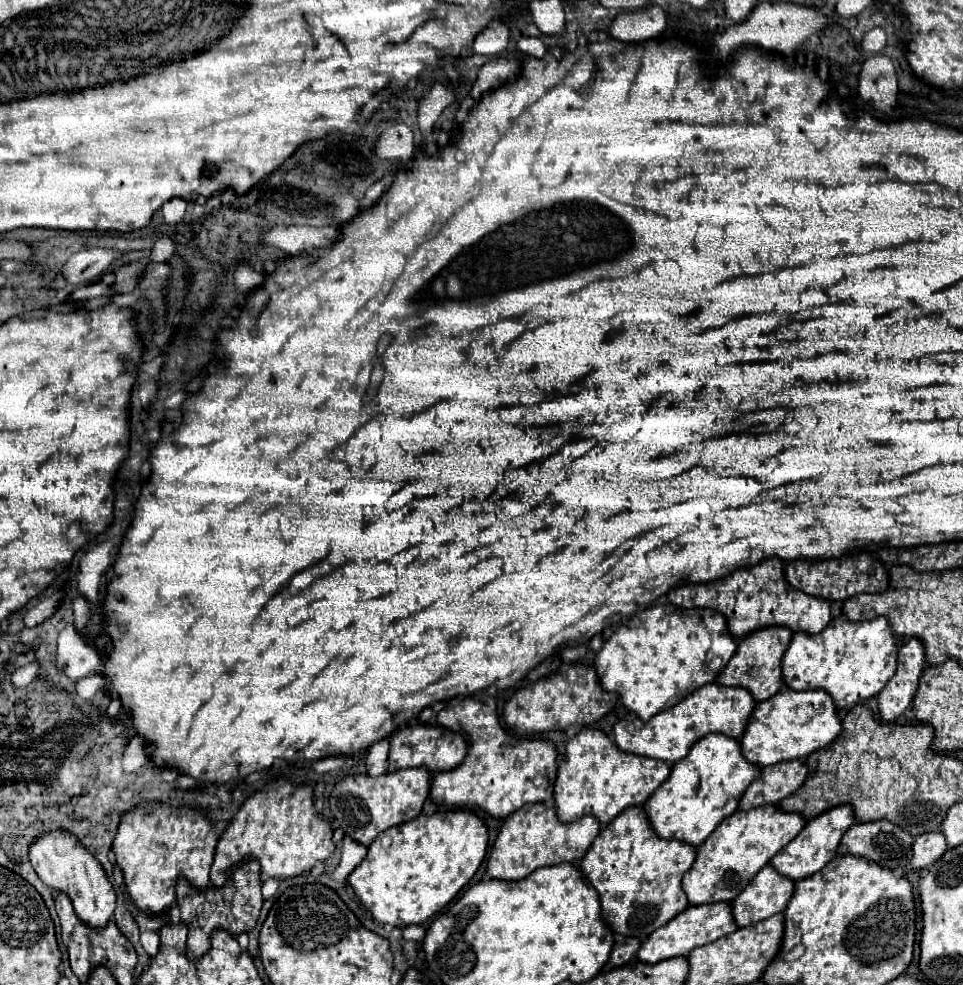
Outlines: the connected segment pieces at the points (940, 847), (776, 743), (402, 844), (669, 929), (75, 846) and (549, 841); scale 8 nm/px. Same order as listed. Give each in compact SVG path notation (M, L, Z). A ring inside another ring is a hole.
M933 831L933 833L923 833L915 839L913 843L913 857L911 857L911 865L915 869L923 869L933 865L939 857L943 857L943 853L947 851L947 841L945 835L941 831Z
M781 689L773 697L759 701L741 737L741 751L747 761L767 767L779 761L805 759L817 749L829 745L841 733L841 719L833 699L823 689L813 693L797 693L795 689Z
M443 809L443 811L437 811L433 815L419 815L415 817L413 821L407 821L407 823L401 823L401 825L394 826L387 829L383 833L379 834L378 837L369 845L369 851L367 851L367 857L355 867L355 871L349 875L349 885L355 889L355 895L361 899L361 903L365 905L365 909L371 911L373 919L379 921L379 923L391 923L395 927L407 927L407 925L413 925L413 923L425 923L427 919L435 917L443 907L447 907L455 897L457 893L469 883L469 879L477 873L477 869L481 867L483 859L485 859L485 853L487 853L487 845L489 845L489 831L487 831L487 825L481 817L477 817L473 811L463 811L463 809ZM390 837L392 842L389 846L382 845L382 838Z
M721 901L721 903L691 905L689 909L685 909L677 917L673 917L673 921L669 921L661 929L653 931L653 935L649 935L647 941L641 945L637 959L643 961L643 963L659 963L663 959L689 955L695 947L701 947L701 945L707 945L707 943L711 943L711 941L715 941L719 937L725 937L725 935L733 933L735 929L739 929L739 927L735 923L731 903Z
M55 829L47 831L45 835L39 835L29 847L29 861L45 885L49 885L55 891L65 891L71 897L75 913L81 921L85 921L91 927L103 927L113 917L113 885L109 883L103 865L93 855L89 855L89 851L71 831Z
M545 803L523 805L517 813L509 815L499 831L493 851L487 861L487 873L495 879L517 881L525 879L539 867L559 863L579 863L593 839L599 835L599 821L593 815L583 815L573 823L561 823L555 815L555 807Z

